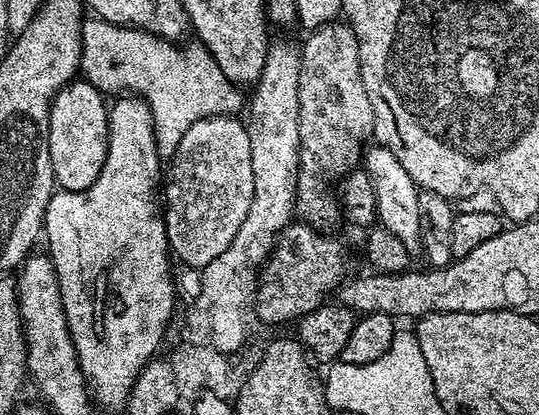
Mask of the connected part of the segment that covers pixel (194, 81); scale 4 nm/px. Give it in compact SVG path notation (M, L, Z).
M91 17L83 24L83 56L79 70L82 78L100 93L127 92L144 99L153 113L160 156L169 157L177 149L181 137L185 137L189 125L197 125L199 119L211 119L214 115L235 117L245 107L245 95L239 92L242 90L231 83L202 45L194 46L182 51L179 45L160 35Z

